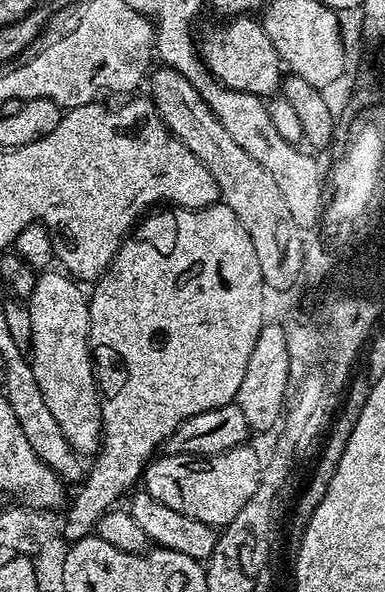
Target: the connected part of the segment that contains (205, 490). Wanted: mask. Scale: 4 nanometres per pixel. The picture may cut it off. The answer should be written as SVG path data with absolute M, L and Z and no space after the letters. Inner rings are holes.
M247 447L230 448L215 456L160 455L144 468L142 487L157 498L157 502L165 502L165 506L189 518L197 518L197 522L205 522L213 529L222 529L233 522L241 506L257 494L257 486L261 482L264 461Z

